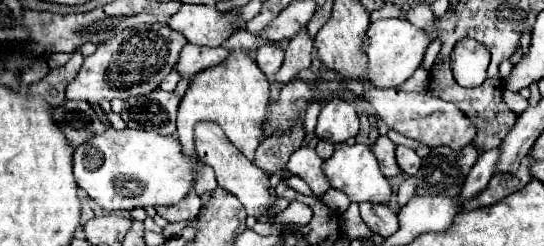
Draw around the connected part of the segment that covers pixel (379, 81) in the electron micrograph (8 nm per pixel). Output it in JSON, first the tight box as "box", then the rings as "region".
{"box":[365,20,429,88],"region":[[[375,20],[365,32],[365,54],[367,54],[367,80],[375,88],[397,88],[401,86],[423,60],[423,52],[429,46],[429,36],[413,26],[411,22],[397,20]]]}

